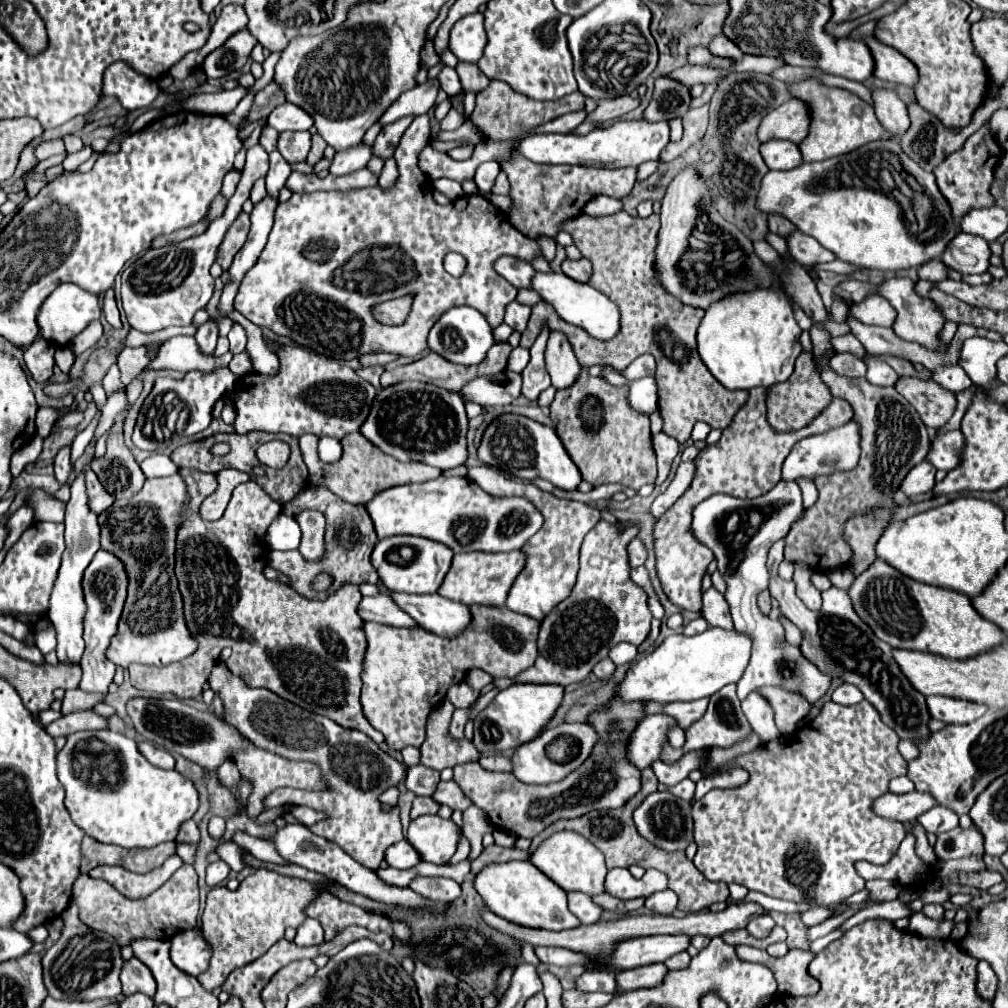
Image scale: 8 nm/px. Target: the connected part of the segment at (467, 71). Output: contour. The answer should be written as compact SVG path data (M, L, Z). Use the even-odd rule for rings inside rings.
M459 62L455 66L459 78L461 78L461 84L463 84L463 90L473 90L473 92L481 92L487 84L489 84L489 78L479 70L477 64L471 64L471 62Z

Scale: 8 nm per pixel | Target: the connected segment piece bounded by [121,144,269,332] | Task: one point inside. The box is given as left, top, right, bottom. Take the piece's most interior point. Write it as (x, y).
(165, 287)

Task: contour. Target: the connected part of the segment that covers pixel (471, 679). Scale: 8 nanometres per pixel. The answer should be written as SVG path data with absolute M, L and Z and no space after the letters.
M474 668L466 674L465 682L475 688L475 690L481 690L485 684L491 683L493 678L487 674L485 671Z

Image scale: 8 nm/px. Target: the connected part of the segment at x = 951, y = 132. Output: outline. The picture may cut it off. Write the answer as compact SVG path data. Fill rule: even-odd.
M985 100L985 102L975 110L975 114L973 114L969 126L949 128L949 126L941 124L941 120L939 120L935 114L927 112L927 110L921 108L917 102L911 102L911 104L909 104L911 128L909 128L909 132L905 132L905 138L901 138L901 148L903 148L903 152L905 152L909 158L913 158L917 164L921 164L921 168L927 168L929 172L933 172L935 166L941 164L941 160L943 160L947 154L951 154L951 152L955 152L957 148L961 148L961 144L963 144L973 132L977 132L977 130L983 126L983 122L985 122L997 108L999 108L999 102L997 102L997 100Z

